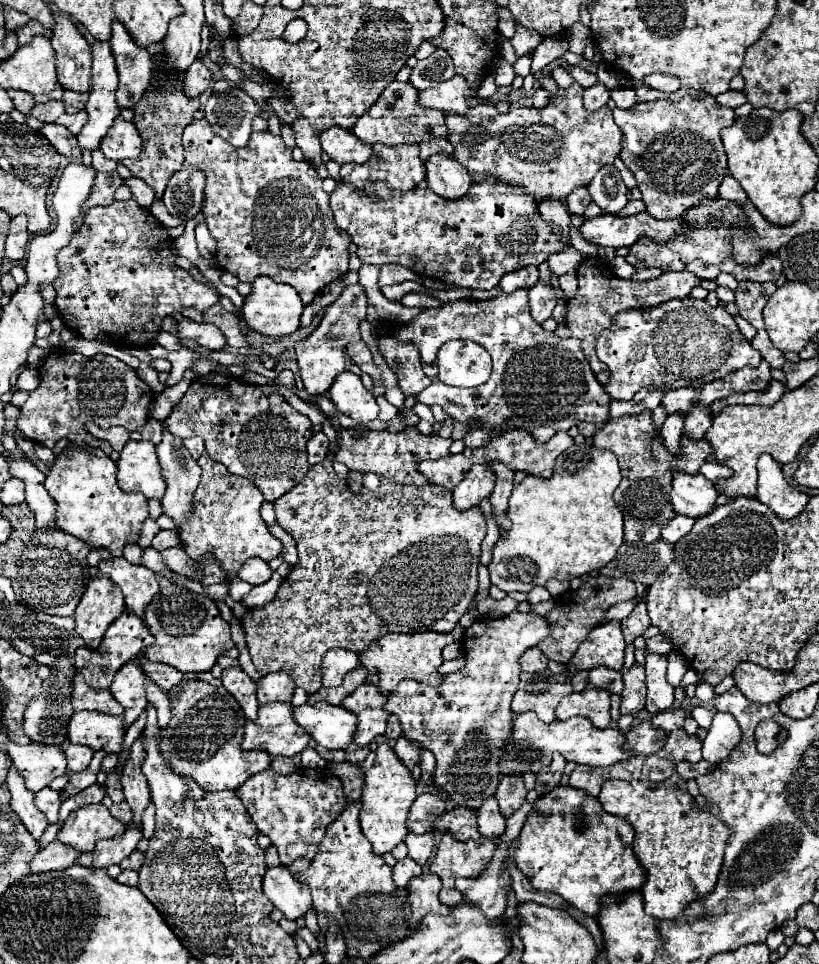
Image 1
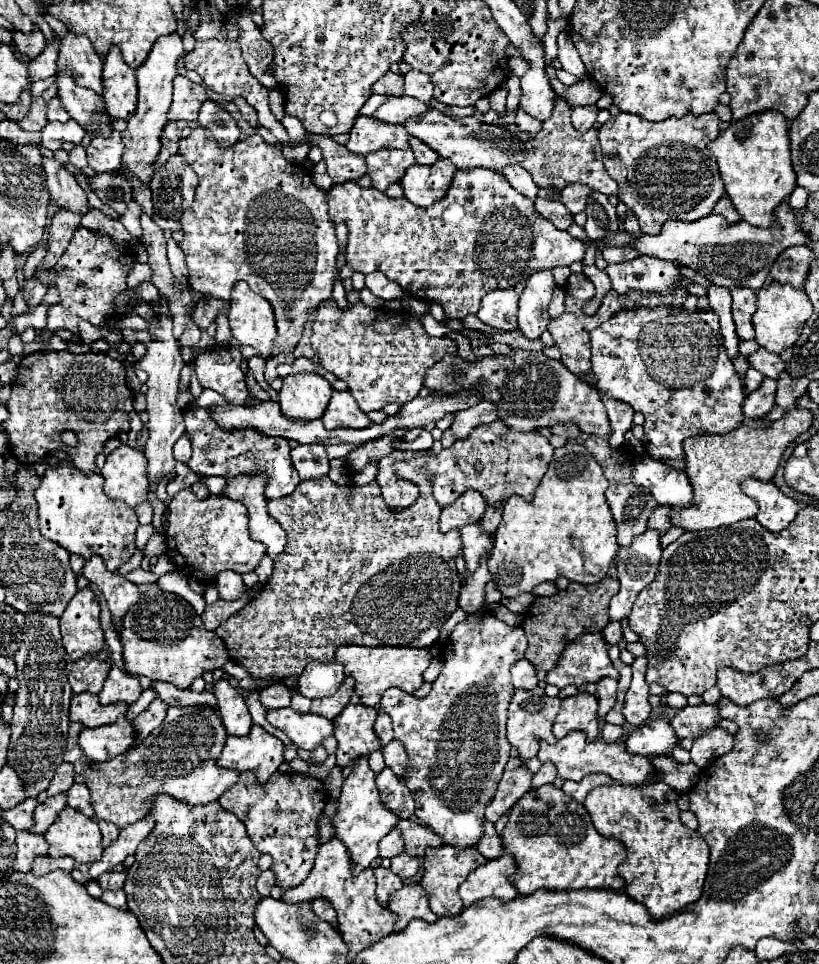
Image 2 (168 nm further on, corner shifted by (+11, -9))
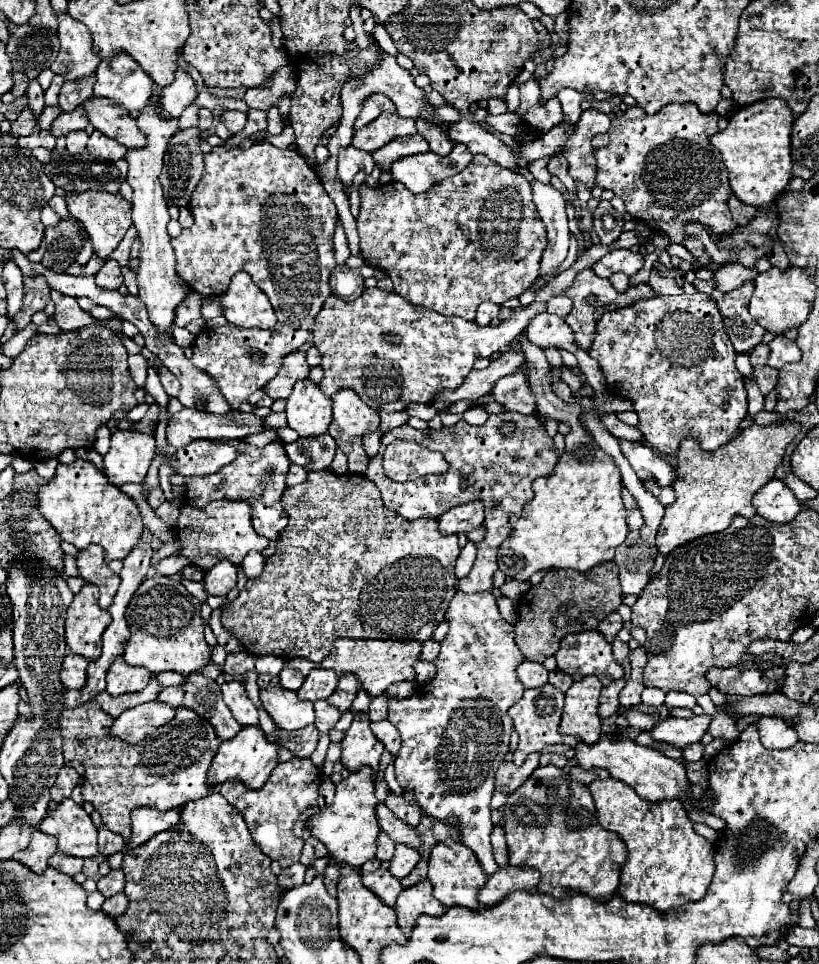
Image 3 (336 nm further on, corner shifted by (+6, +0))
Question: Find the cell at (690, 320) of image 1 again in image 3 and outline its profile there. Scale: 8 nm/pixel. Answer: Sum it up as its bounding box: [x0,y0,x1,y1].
[589,292,747,454]

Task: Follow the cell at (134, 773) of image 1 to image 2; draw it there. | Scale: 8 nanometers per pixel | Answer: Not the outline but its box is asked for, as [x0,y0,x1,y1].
[134,701,168,743]

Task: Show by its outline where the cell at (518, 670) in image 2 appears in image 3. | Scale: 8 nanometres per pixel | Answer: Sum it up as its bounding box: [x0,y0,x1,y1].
[517,660,547,688]

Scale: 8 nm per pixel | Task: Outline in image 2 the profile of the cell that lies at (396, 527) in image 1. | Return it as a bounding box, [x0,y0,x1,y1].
[214,477,462,681]

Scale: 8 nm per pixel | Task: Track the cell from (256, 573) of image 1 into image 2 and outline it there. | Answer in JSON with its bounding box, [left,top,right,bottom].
[214,571,246,601]

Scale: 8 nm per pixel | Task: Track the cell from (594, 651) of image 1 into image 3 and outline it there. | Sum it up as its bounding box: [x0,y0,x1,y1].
[555,630,623,686]

